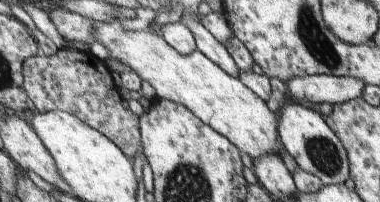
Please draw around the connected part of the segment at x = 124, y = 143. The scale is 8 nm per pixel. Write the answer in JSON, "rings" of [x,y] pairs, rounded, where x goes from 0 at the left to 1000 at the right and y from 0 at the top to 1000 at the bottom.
{"rings":[[[163,238],[137,277],[84,277],[58,317],[58,386],[58,436],[89,510],[92,550],[163,545],[187,559],[255,653],[271,658],[284,693],[300,698],[324,743],[324,762],[347,777],[347,792],[358,782],[353,762],[374,743],[363,594],[337,535],[326,535],[284,337],[274,446],[274,317],[253,277],[182,238]]]}

